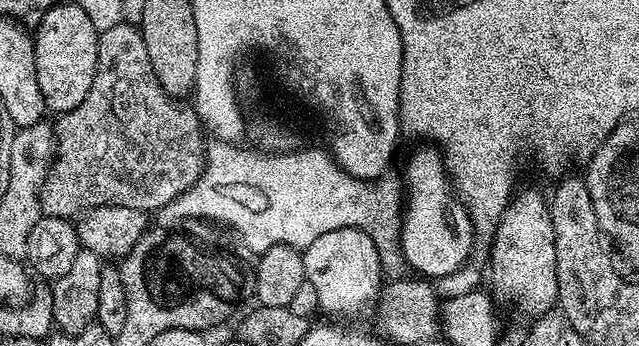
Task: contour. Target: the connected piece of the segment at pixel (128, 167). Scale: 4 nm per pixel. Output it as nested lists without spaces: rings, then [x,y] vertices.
[[[120,22],[109,26],[99,34],[99,57],[97,58],[97,70],[93,78],[93,86],[89,86],[89,94],[85,94],[85,102],[77,106],[72,112],[64,112],[58,117],[57,123],[57,151],[54,160],[49,165],[47,179],[43,181],[43,191],[39,193],[41,212],[44,216],[62,216],[64,218],[75,218],[87,211],[89,208],[100,208],[101,206],[129,206],[133,210],[141,210],[148,214],[164,208],[173,198],[185,194],[185,190],[192,188],[199,180],[205,163],[205,129],[199,122],[199,115],[194,107],[182,99],[168,96],[167,92],[157,82],[157,74],[153,74],[153,62],[149,62],[149,50],[145,50],[143,33],[134,23]]]

